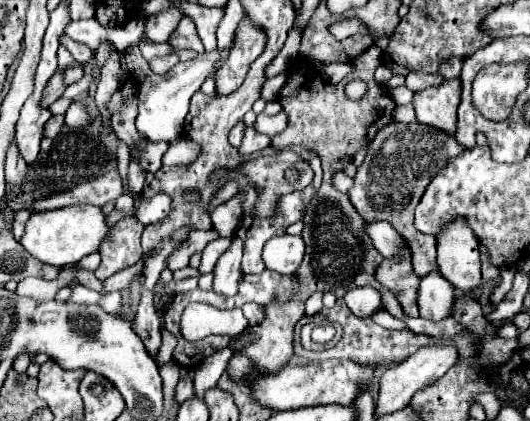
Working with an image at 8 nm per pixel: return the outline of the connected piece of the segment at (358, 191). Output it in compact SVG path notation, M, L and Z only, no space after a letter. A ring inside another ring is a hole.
M391 121L371 141L367 157L359 165L353 187L347 193L355 211L365 221L389 221L395 231L399 231L399 235L407 239L413 253L413 267L419 277L437 269L437 239L431 235L423 235L415 229L413 209L423 197L427 183L431 183L431 179L449 163L449 159L461 155L463 151L465 147L459 145L457 139L453 135L447 135L445 131L423 123L405 125Z

